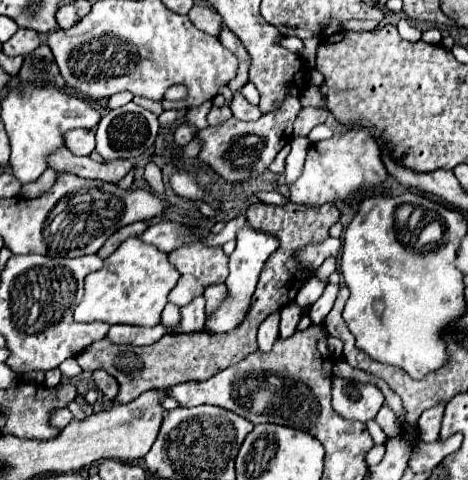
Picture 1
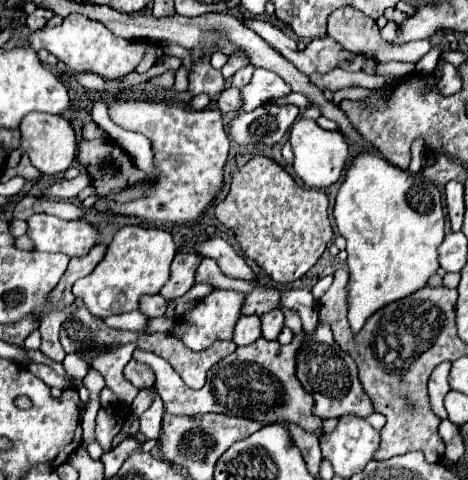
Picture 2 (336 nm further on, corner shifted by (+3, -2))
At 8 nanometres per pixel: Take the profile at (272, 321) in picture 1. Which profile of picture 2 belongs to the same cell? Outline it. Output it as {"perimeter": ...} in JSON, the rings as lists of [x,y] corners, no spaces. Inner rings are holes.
{"perimeter":[[[243,315],[235,325],[233,341],[237,345],[251,345],[261,337],[261,317],[259,315]]]}

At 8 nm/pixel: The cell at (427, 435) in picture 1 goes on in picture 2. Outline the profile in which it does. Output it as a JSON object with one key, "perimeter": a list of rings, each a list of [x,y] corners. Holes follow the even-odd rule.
{"perimeter":[[[441,363],[435,367],[435,371],[429,377],[429,403],[431,403],[433,413],[441,419],[447,417],[445,407],[443,407],[443,399],[449,393],[449,383],[447,383],[449,367],[451,367],[451,363]]]}

